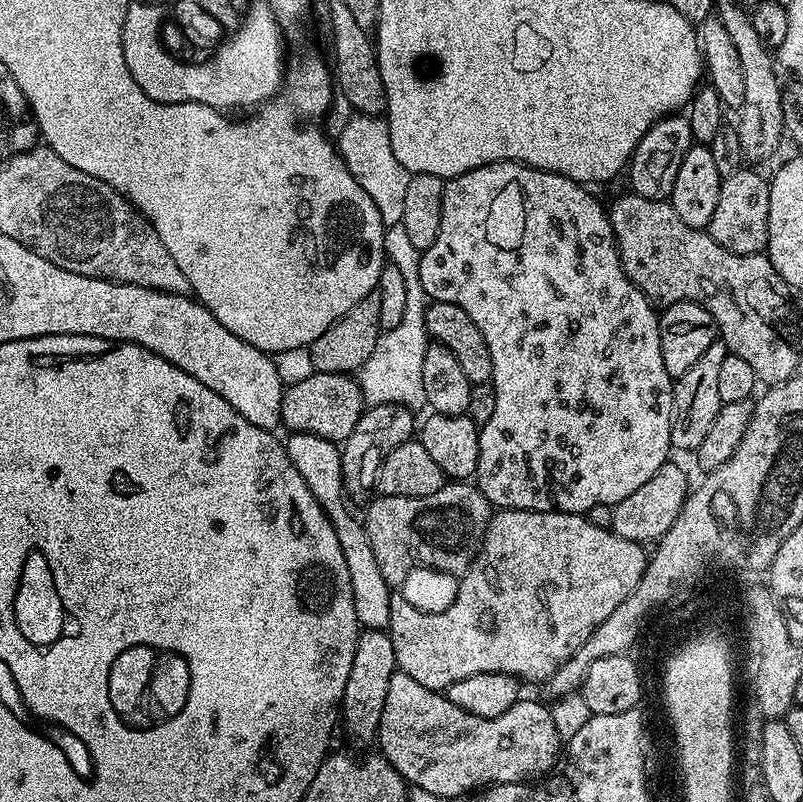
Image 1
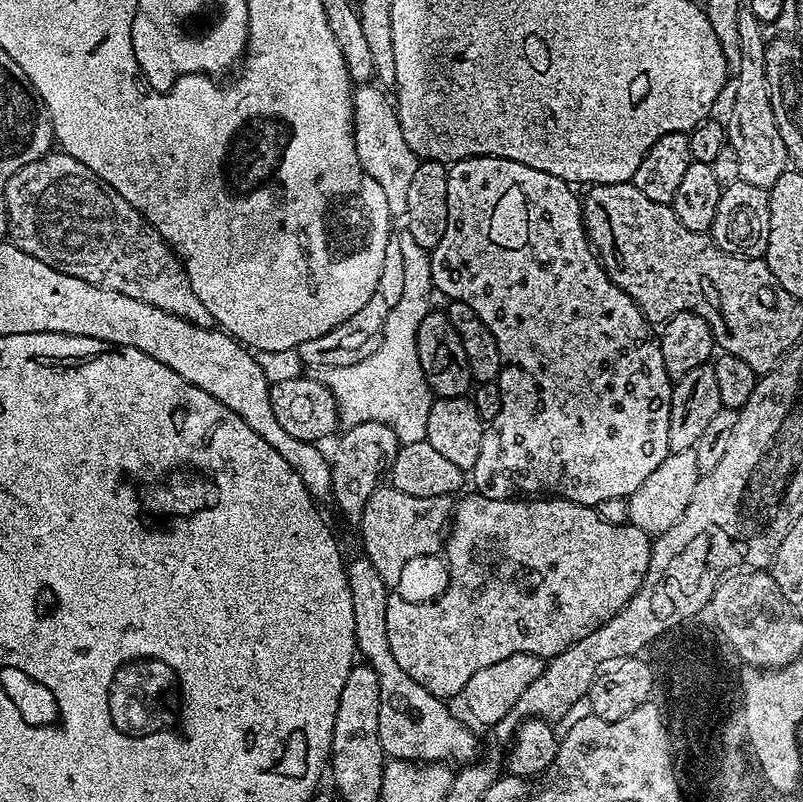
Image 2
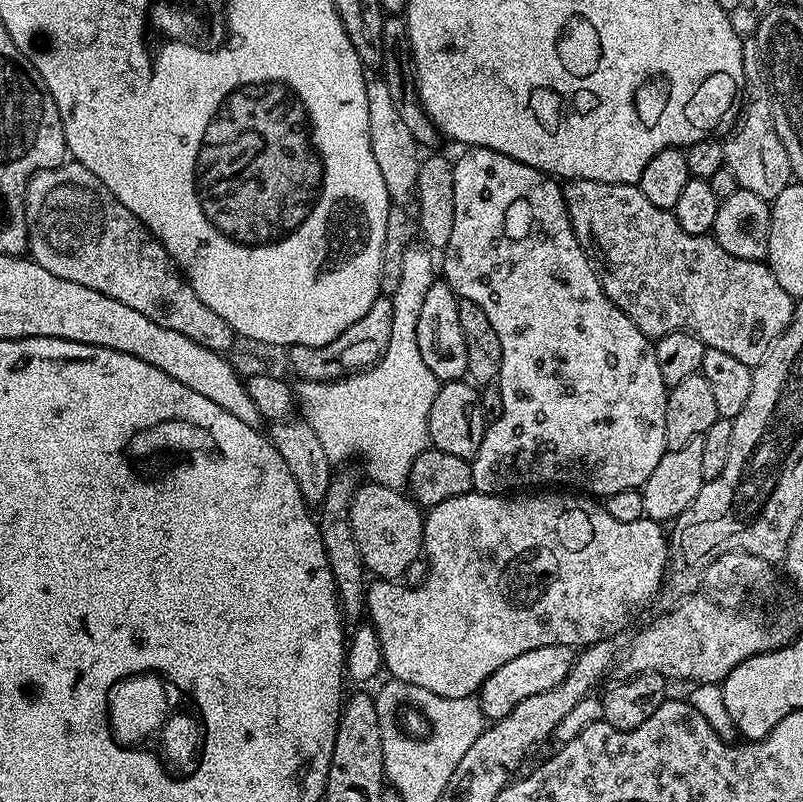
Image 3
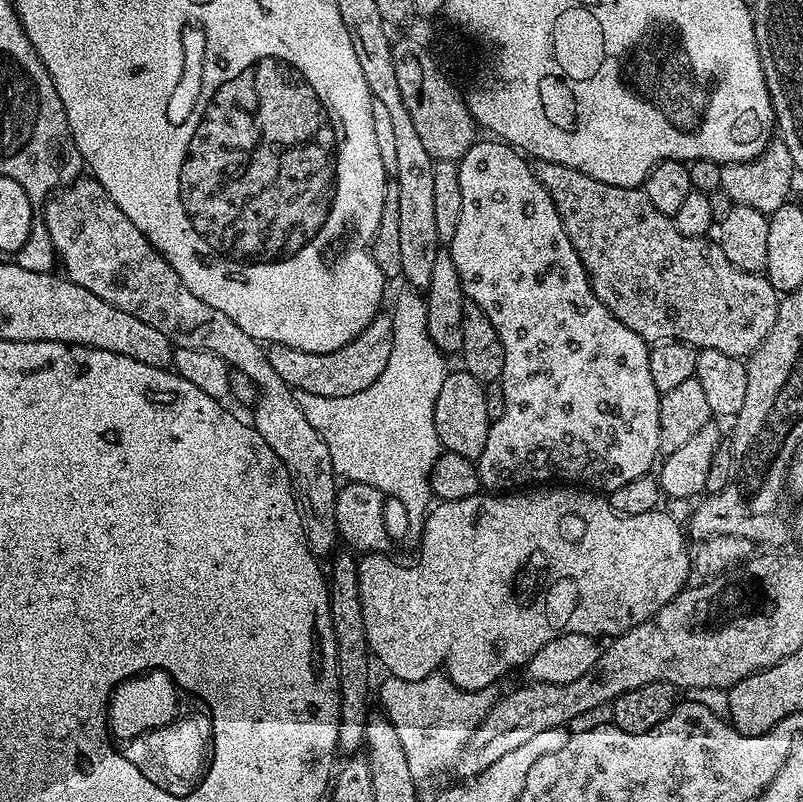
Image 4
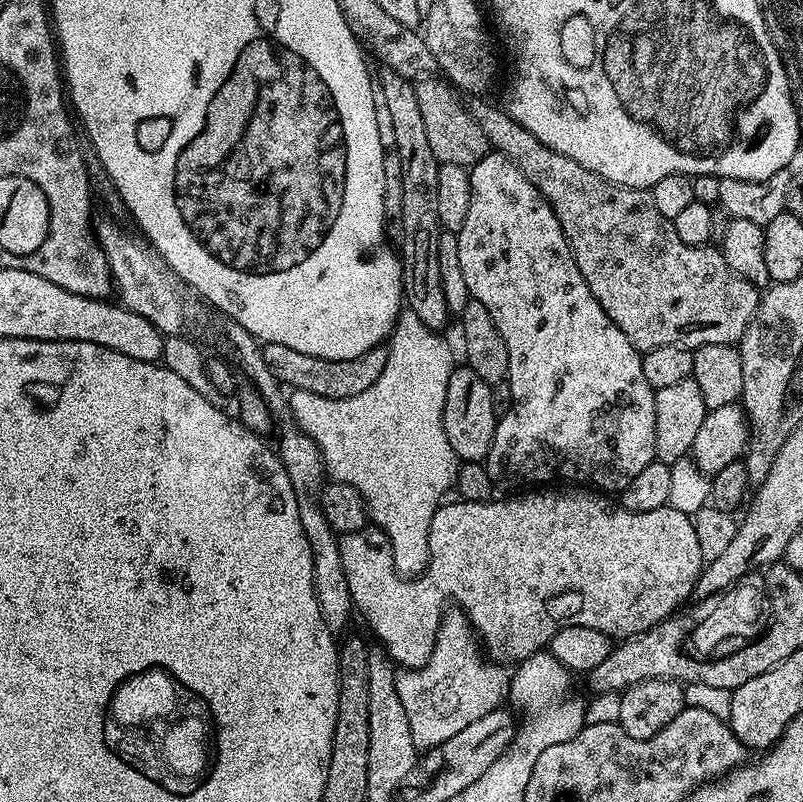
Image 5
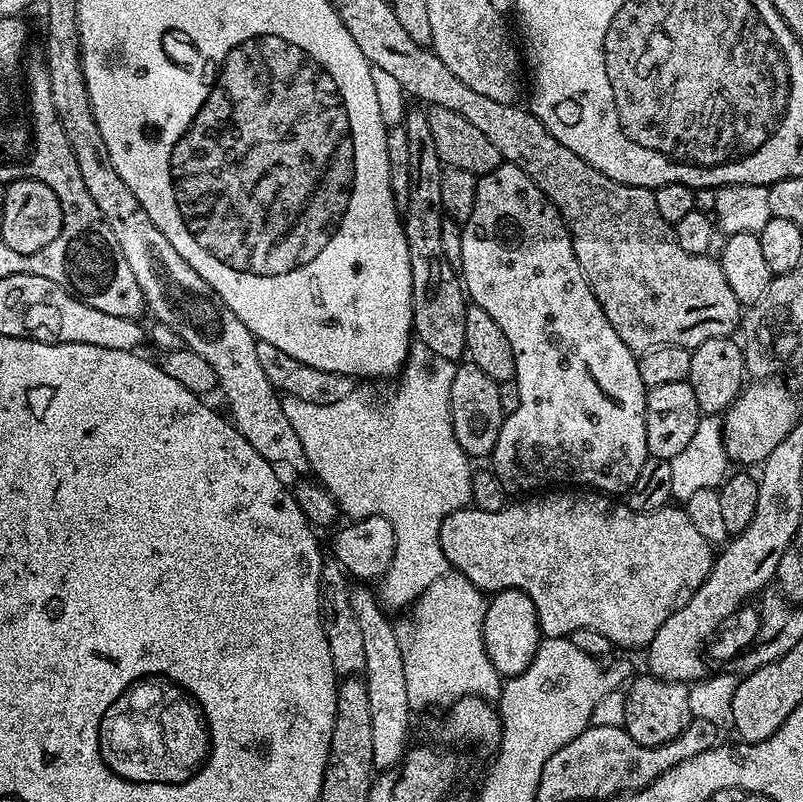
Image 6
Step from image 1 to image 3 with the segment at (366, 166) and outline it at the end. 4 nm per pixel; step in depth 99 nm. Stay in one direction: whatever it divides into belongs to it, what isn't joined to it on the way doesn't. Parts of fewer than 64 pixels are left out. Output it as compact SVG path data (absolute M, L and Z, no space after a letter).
M383 78L368 80L366 106L370 110L370 150L374 150L382 182L386 182L388 199L396 206L411 205L422 156L421 153L416 153L418 145L414 134L410 134L406 122L402 122L402 114L398 114L398 106L394 106L394 98L390 98L390 90Z

